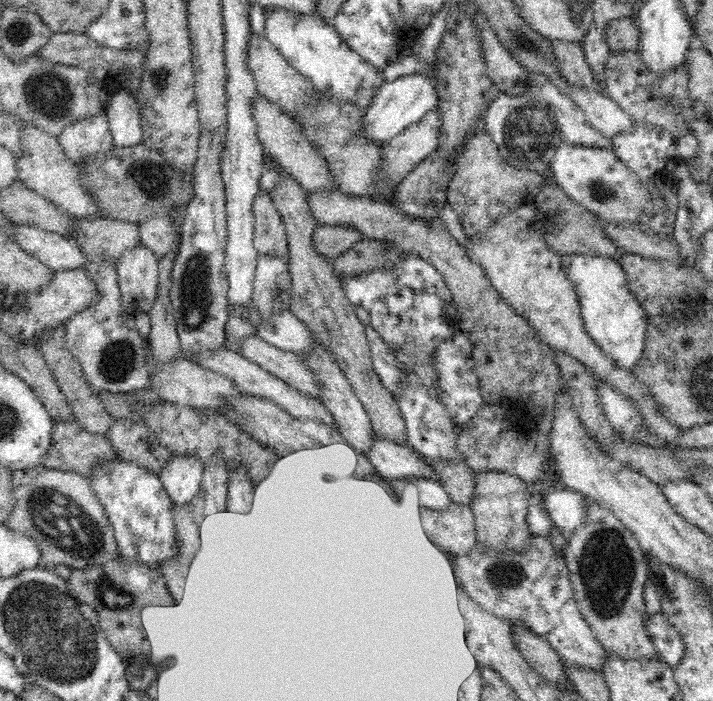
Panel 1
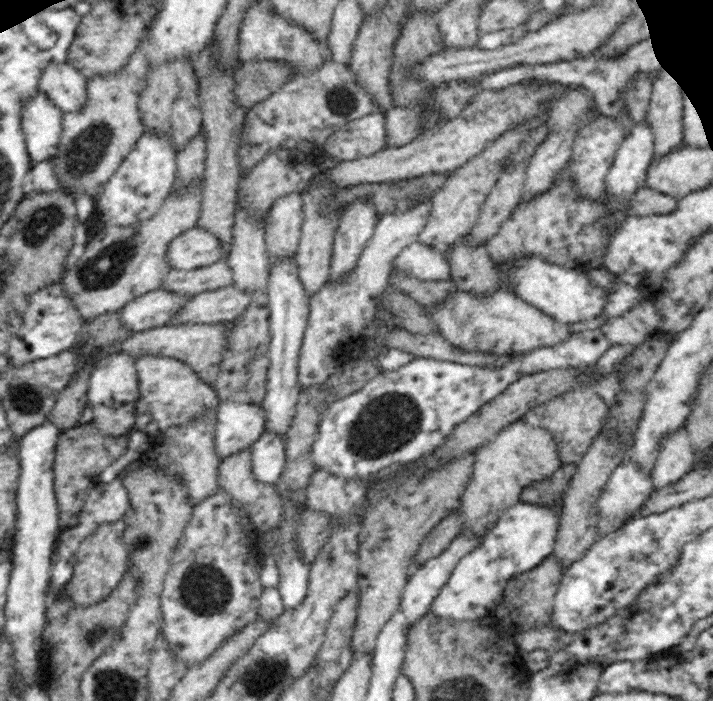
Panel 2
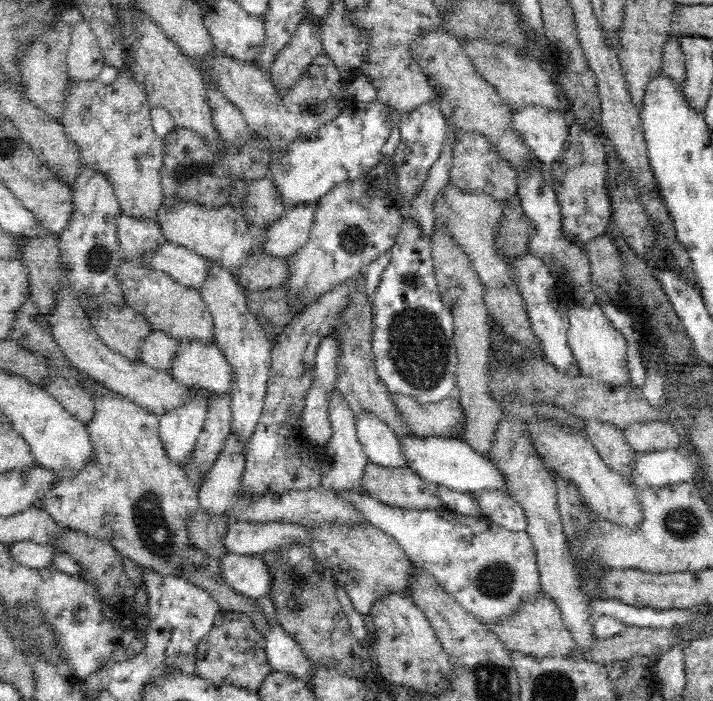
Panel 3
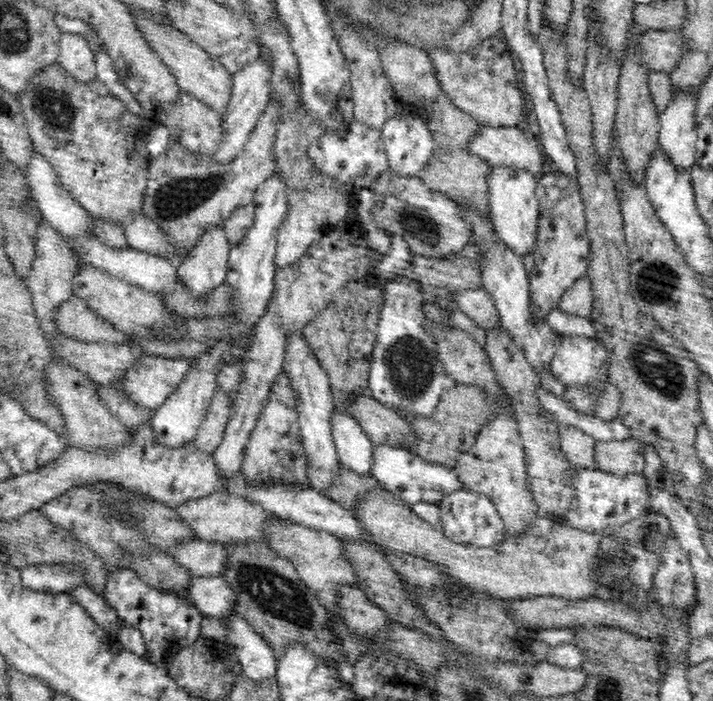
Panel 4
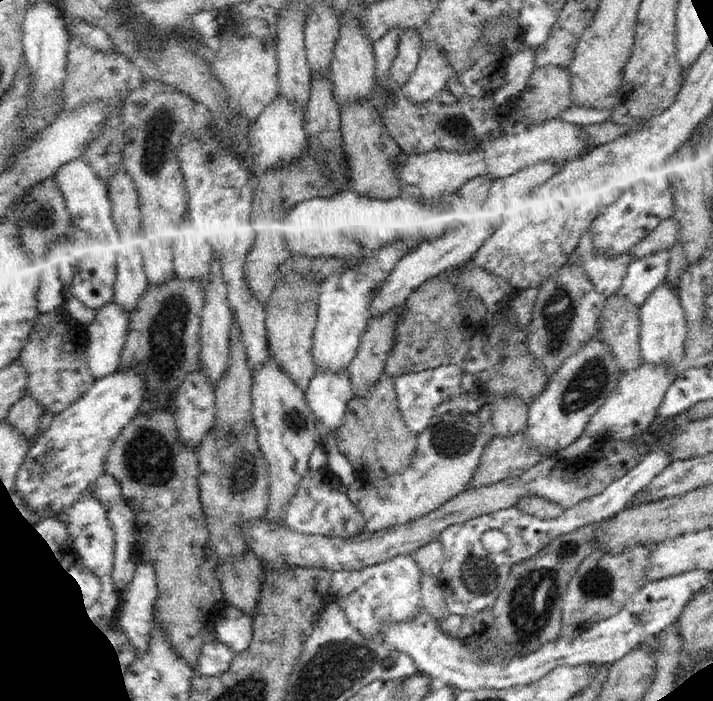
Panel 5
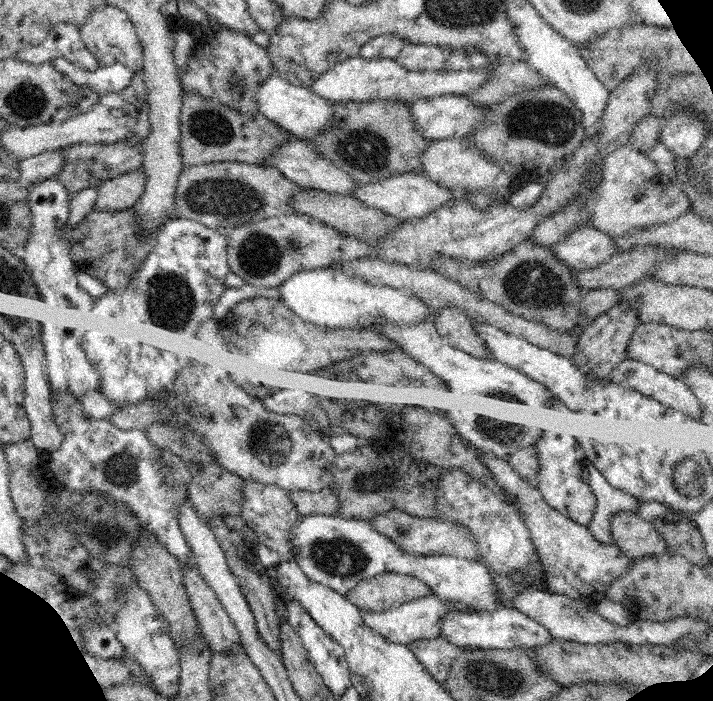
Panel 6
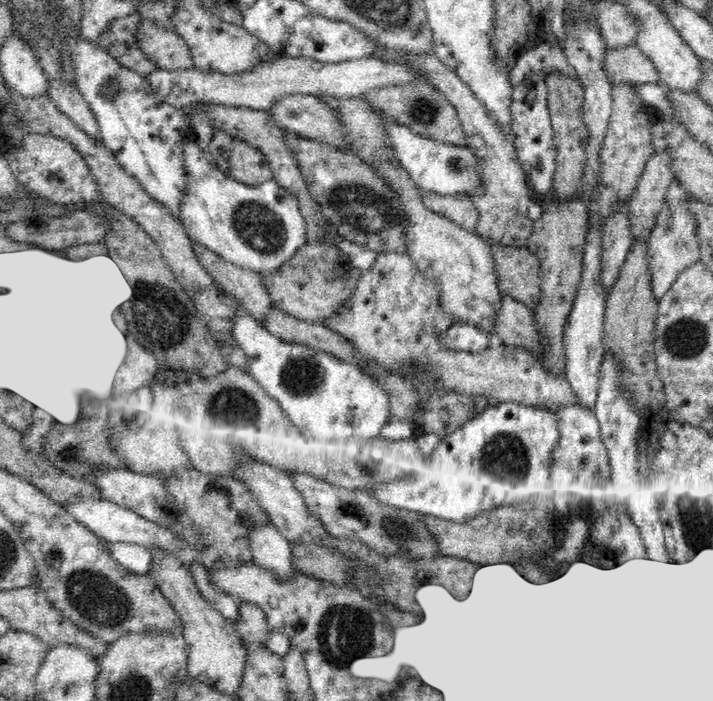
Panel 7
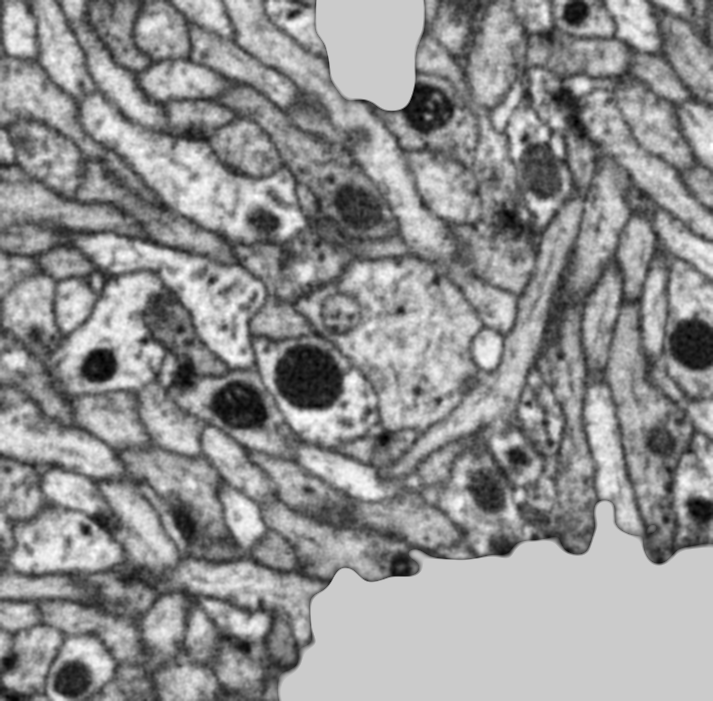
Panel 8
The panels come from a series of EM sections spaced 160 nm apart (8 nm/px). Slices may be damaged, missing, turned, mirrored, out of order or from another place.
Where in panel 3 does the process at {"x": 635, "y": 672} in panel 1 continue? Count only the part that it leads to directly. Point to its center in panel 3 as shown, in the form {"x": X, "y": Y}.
{"x": 531, "y": 484}

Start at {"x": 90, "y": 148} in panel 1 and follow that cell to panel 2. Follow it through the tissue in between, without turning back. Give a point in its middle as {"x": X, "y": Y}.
{"x": 457, "y": 21}

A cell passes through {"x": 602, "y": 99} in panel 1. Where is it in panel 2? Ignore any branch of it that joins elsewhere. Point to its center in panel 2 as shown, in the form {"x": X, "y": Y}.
{"x": 675, "y": 460}

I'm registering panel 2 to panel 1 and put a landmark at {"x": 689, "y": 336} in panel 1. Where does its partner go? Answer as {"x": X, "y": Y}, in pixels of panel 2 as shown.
{"x": 494, "y": 662}

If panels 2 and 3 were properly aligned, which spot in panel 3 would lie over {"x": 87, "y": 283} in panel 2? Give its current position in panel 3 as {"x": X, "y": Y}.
{"x": 163, "y": 567}

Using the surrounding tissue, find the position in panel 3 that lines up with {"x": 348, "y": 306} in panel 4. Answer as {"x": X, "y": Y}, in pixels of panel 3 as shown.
{"x": 361, "y": 281}

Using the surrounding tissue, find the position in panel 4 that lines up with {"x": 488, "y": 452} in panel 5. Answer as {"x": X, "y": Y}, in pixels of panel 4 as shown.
{"x": 490, "y": 324}

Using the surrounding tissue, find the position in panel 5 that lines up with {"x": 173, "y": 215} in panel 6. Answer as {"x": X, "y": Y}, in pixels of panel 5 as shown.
{"x": 261, "y": 510}

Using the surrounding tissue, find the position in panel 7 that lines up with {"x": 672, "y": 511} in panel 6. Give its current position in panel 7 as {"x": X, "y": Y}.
{"x": 138, "y": 72}

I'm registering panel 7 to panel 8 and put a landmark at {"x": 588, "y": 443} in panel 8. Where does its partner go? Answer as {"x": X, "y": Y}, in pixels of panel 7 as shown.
{"x": 579, "y": 433}

